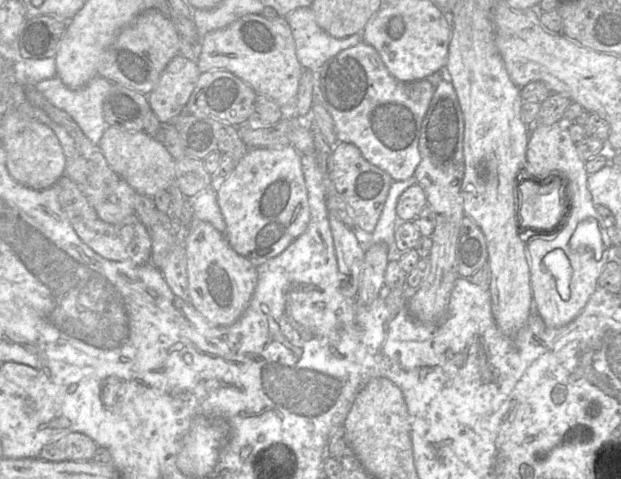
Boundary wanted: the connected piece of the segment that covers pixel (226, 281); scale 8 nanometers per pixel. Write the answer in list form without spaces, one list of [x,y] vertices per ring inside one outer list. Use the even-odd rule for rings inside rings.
[[[193,218],[184,242],[189,301],[209,323],[217,327],[236,324],[248,309],[255,293],[257,266],[239,255],[228,244],[224,234],[210,223]]]

